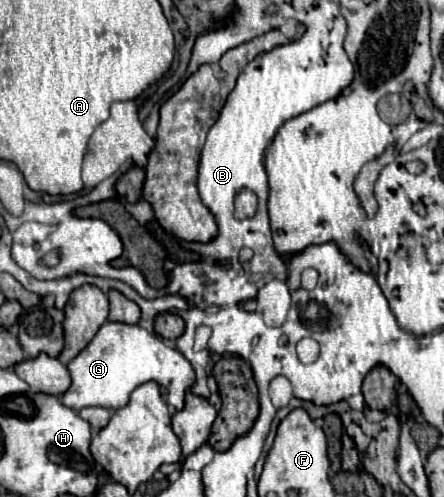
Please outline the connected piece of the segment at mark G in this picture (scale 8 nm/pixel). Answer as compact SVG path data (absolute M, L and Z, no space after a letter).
M105 322L89 346L81 350L81 354L77 354L67 368L71 372L71 386L61 396L61 402L71 410L81 410L87 406L117 410L129 402L129 396L137 386L149 380L159 384L161 396L167 404L181 410L185 404L185 392L195 384L195 370L181 352L169 346L161 336L149 334L137 324L123 322Z

